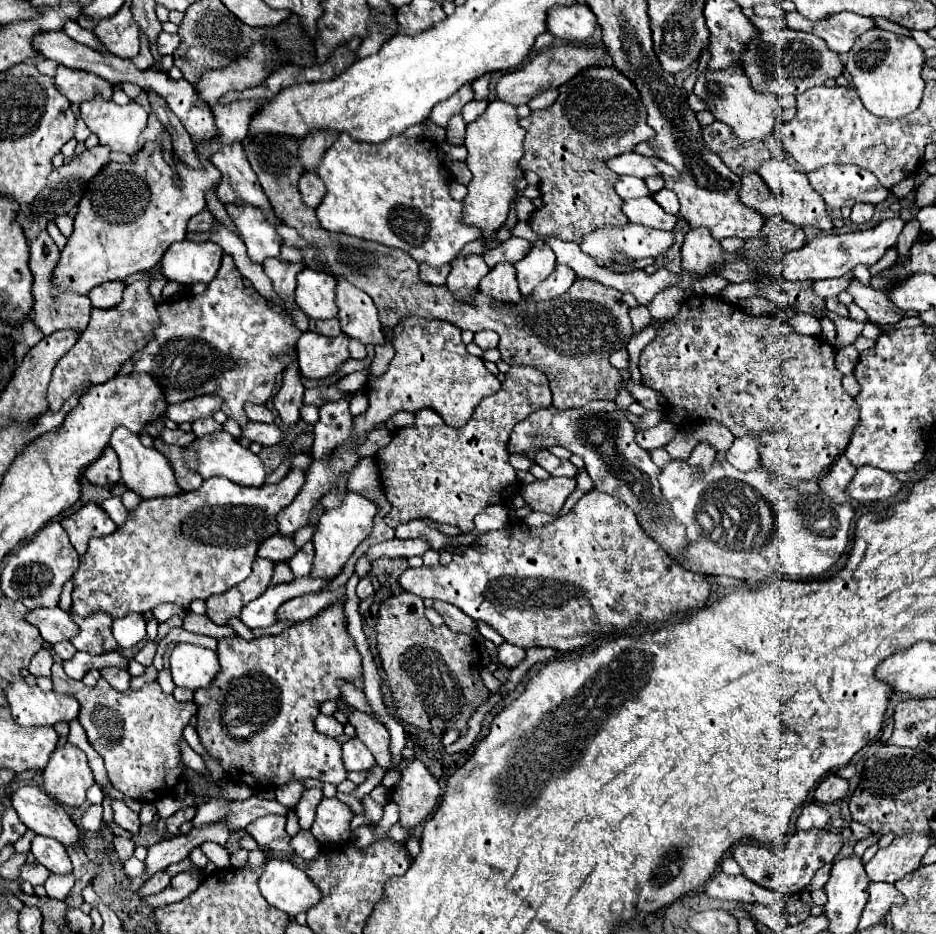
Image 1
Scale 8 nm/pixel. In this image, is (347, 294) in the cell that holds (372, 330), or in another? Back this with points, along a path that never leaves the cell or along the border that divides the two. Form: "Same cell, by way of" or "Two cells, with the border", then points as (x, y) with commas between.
Same cell, by way of (363, 308)

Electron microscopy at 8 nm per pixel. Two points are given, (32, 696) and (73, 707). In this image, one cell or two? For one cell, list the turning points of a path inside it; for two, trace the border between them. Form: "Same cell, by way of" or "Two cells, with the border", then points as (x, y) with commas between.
Same cell, by way of (63, 708)

